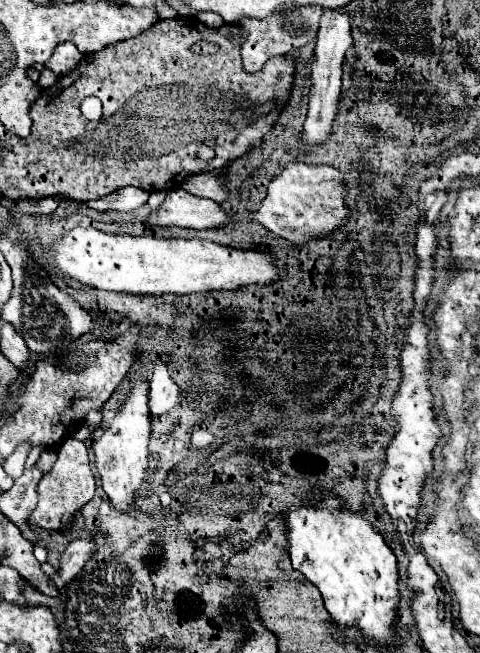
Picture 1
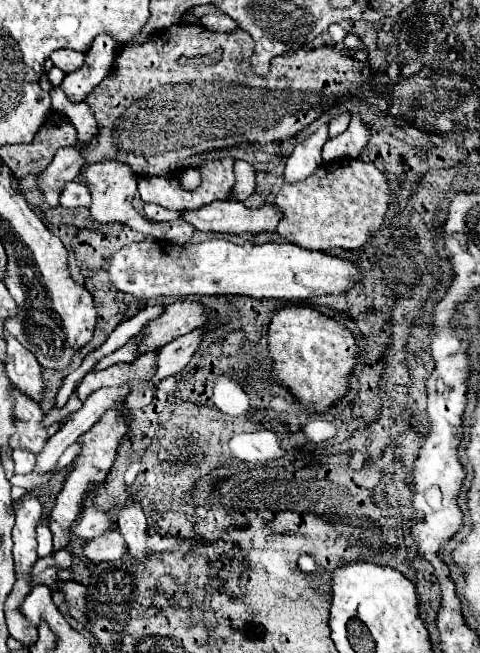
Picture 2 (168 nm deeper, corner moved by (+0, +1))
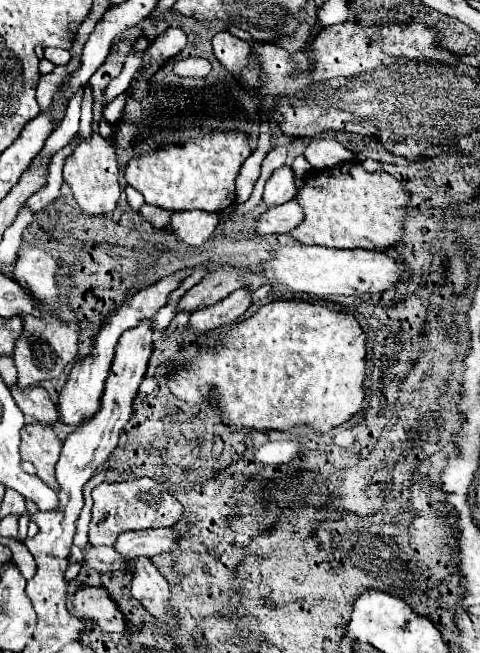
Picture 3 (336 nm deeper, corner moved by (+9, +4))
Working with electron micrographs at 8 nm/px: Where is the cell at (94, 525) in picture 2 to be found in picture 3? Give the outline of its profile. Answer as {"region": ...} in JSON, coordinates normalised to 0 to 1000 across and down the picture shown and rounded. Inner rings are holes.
{"region":[[[283,732],[267,738],[213,738],[196,747],[188,833],[238,836],[242,821],[250,821],[254,815],[342,809],[342,802],[367,802],[379,793],[379,784],[379,772],[317,732]]]}

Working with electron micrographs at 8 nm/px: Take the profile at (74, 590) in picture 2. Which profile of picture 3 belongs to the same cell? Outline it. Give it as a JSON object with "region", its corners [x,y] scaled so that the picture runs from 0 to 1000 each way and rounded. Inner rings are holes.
{"region":[[[171,900],[154,910],[154,931],[158,937],[196,956],[208,959],[208,965],[246,971],[263,965],[263,943],[250,937],[242,922],[229,916],[221,900]]]}

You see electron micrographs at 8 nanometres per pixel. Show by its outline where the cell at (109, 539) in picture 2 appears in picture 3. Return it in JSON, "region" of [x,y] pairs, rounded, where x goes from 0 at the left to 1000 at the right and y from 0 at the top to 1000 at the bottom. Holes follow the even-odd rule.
{"region":[[[329,809],[329,812],[296,812],[296,815],[258,815],[246,821],[242,842],[254,851],[325,851],[338,845],[354,845],[371,836],[379,818],[367,809]]]}

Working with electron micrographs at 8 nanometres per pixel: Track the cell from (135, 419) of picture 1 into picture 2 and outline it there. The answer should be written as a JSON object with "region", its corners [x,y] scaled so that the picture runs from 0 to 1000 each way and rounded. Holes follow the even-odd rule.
{"region":[[[281,758],[265,761],[260,773],[248,779],[244,804],[248,804],[248,816],[256,819],[256,825],[269,835],[273,853],[281,853],[285,859],[302,859],[302,853],[306,853],[306,838],[302,838],[306,798],[302,798],[298,776]]]}

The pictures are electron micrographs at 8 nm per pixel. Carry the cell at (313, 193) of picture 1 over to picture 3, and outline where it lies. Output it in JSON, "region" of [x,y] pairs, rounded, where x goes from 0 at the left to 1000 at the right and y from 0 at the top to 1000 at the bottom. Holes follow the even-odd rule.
{"region":[[[721,248],[688,260],[654,260],[654,266],[638,273],[617,306],[633,319],[638,334],[604,358],[629,374],[808,383],[842,364],[842,334],[854,319],[850,291],[804,263],[758,263],[750,248]]]}

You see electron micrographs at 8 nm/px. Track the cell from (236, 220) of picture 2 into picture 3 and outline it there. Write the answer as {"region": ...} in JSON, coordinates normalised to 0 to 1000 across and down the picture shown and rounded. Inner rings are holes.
{"region":[[[617,306],[592,309],[583,315],[558,319],[554,328],[542,331],[533,340],[533,355],[538,358],[596,358],[608,355],[625,340],[629,340],[629,315]]]}

